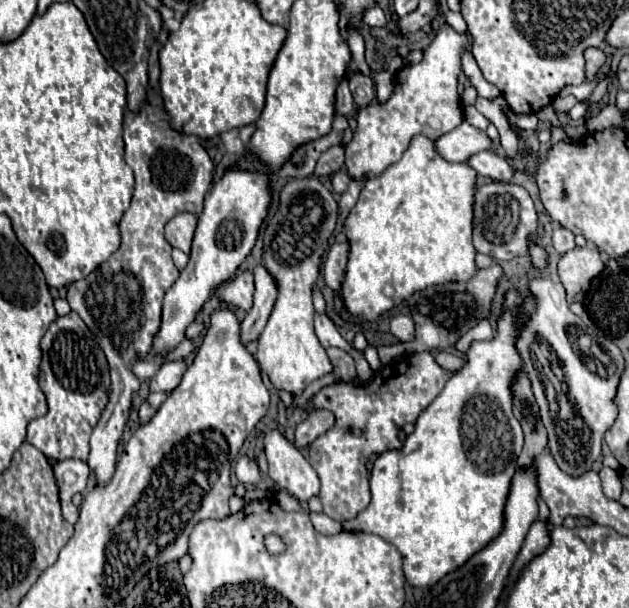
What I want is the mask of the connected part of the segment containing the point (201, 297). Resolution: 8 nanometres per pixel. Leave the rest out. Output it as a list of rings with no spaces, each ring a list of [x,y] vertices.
[[[229,169],[219,183],[215,183],[205,197],[205,209],[199,217],[197,231],[187,267],[181,271],[175,285],[167,291],[163,301],[163,321],[155,337],[153,349],[165,353],[177,347],[185,339],[185,327],[195,319],[205,301],[221,285],[233,279],[237,267],[245,261],[255,245],[259,225],[269,205],[269,183],[265,175],[253,175],[249,171]]]

